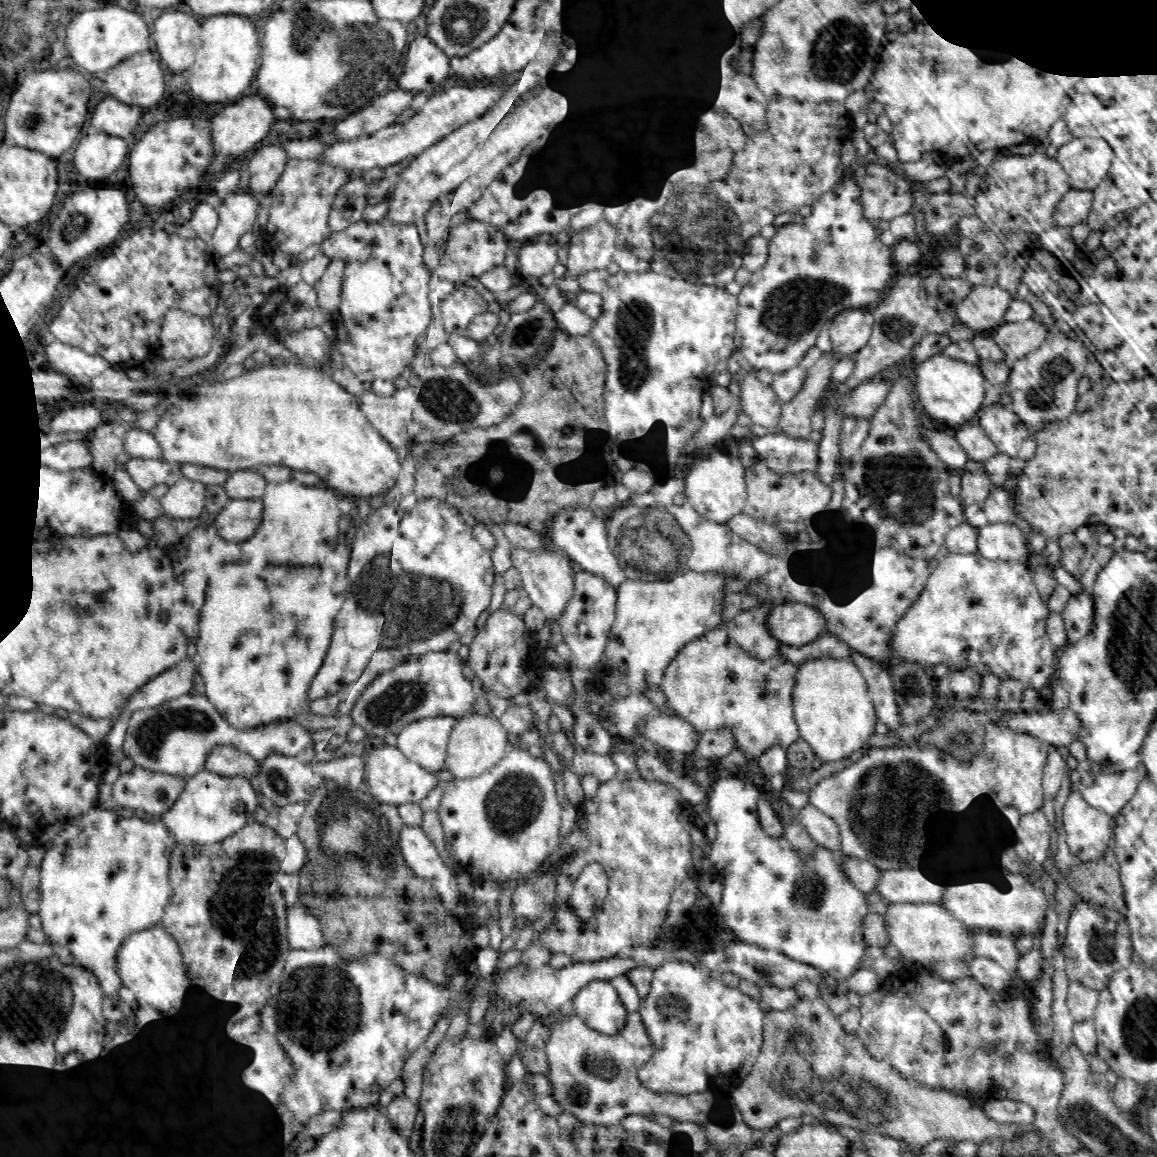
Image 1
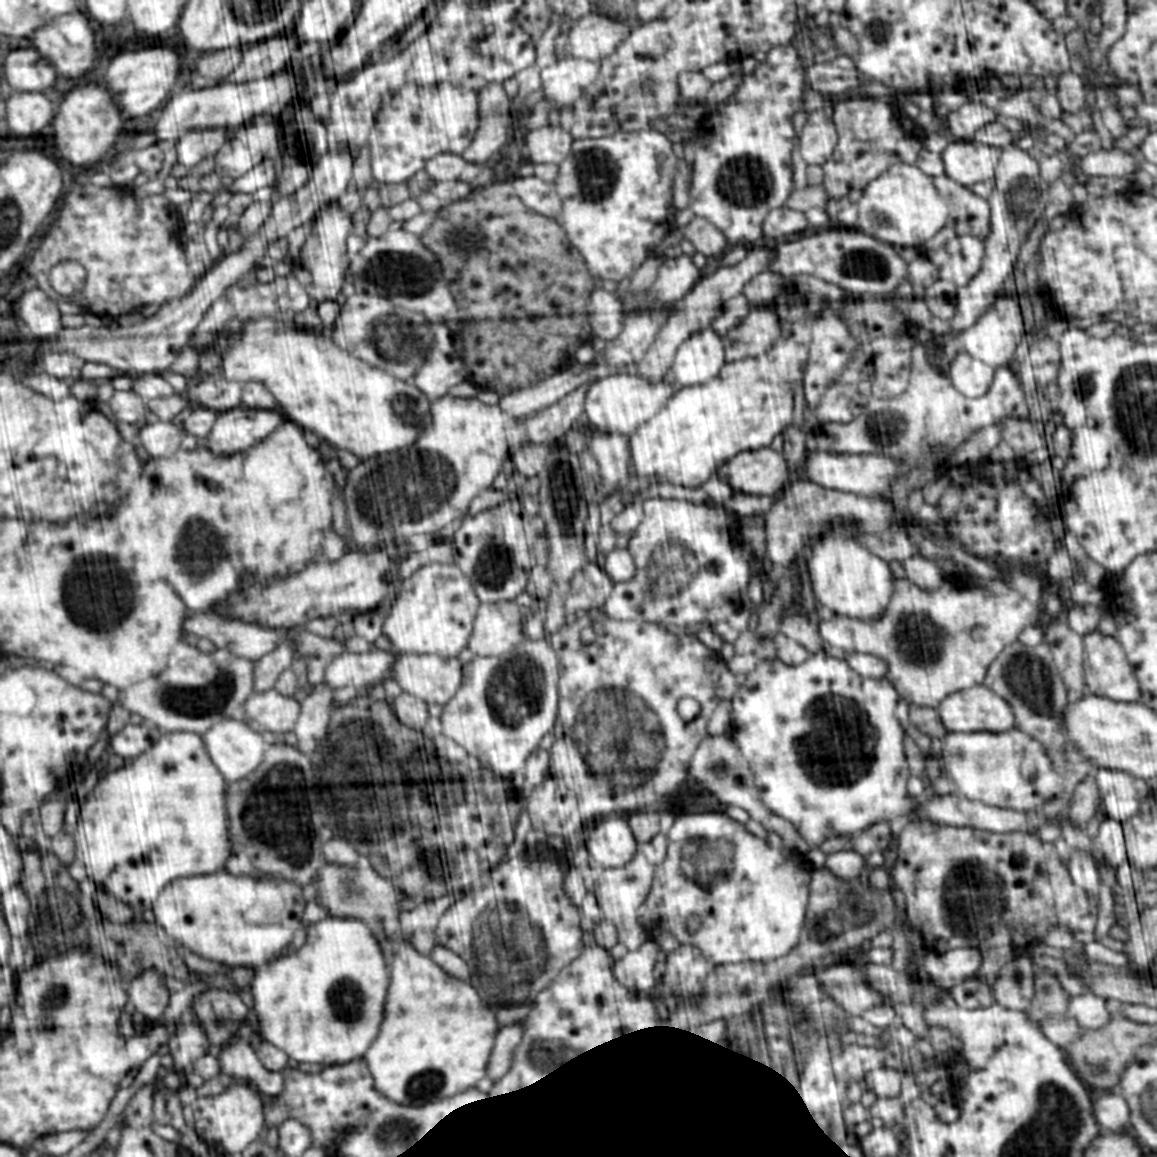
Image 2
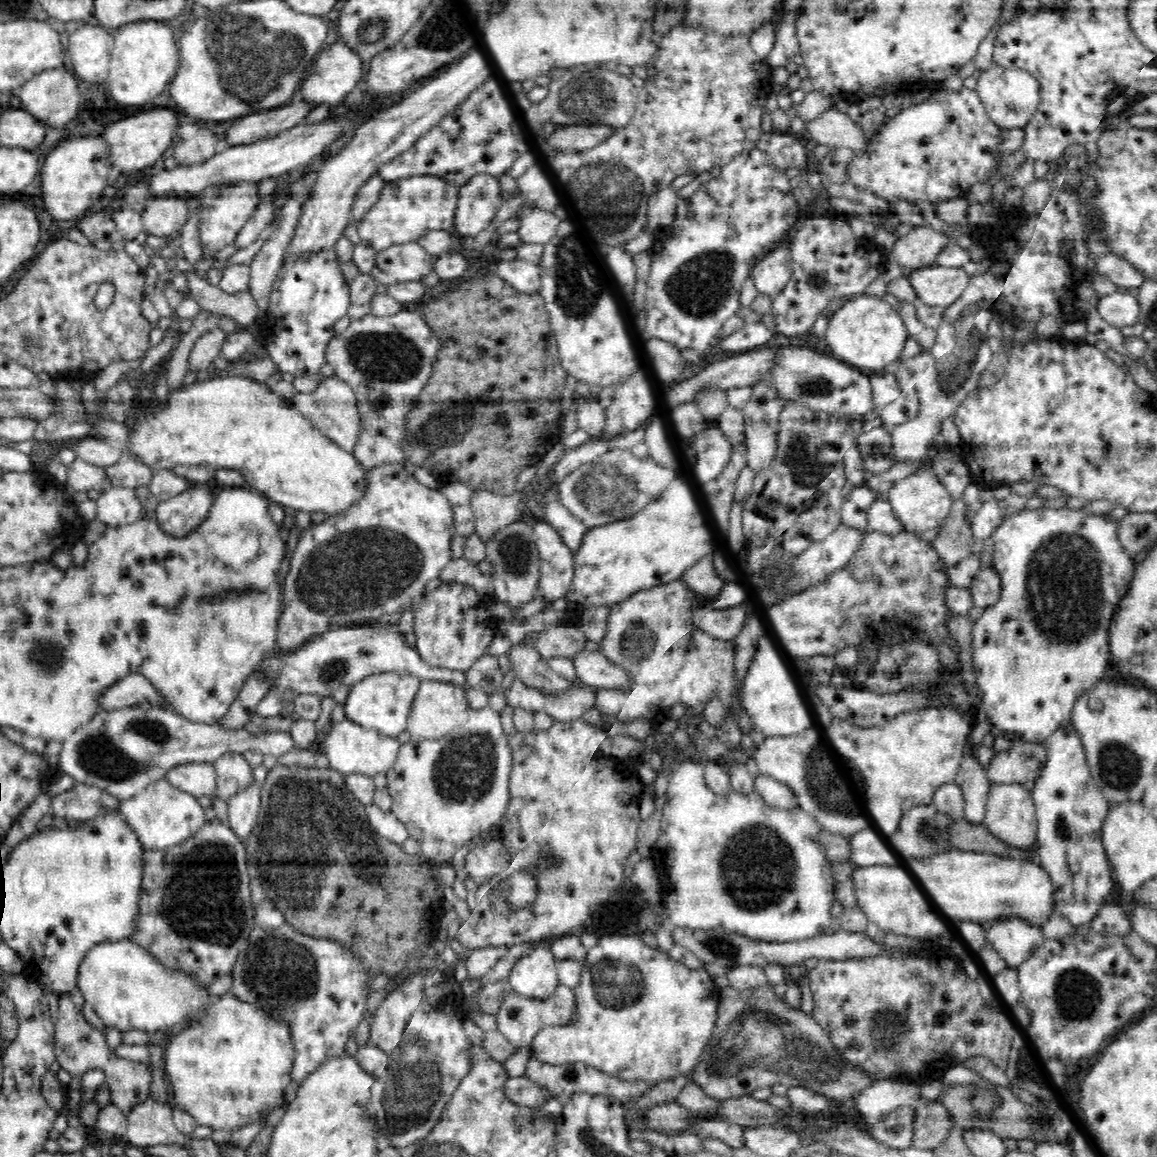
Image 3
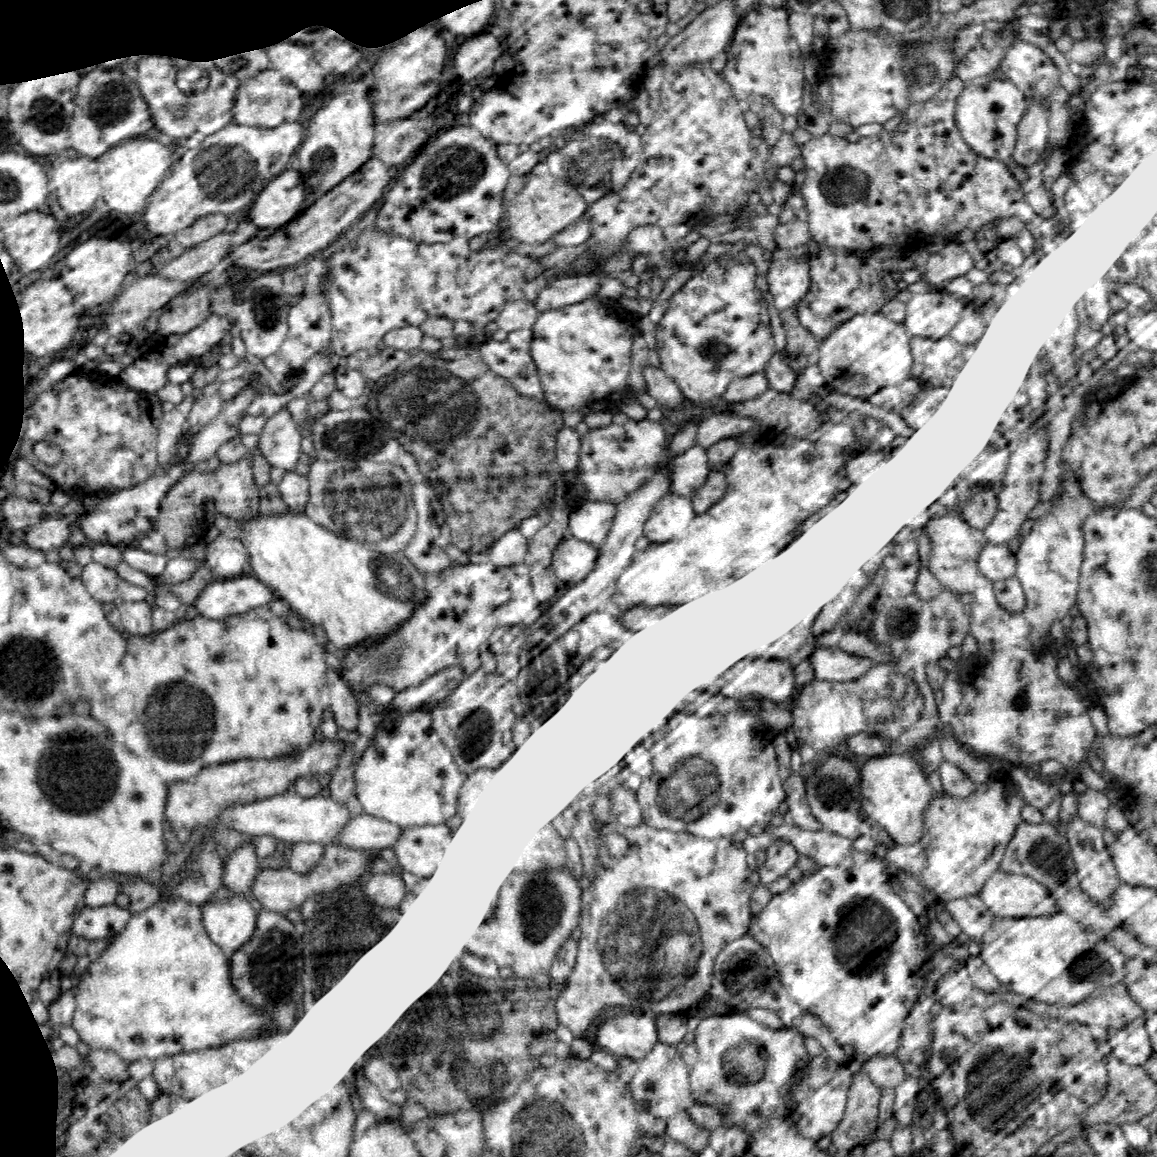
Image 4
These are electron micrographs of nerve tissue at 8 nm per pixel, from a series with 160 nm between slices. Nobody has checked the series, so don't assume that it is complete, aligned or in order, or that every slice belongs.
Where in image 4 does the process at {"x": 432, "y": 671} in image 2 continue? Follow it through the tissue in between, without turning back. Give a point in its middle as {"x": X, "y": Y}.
{"x": 427, "y": 852}

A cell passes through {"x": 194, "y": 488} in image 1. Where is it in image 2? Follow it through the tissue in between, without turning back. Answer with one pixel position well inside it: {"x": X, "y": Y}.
{"x": 160, "y": 440}

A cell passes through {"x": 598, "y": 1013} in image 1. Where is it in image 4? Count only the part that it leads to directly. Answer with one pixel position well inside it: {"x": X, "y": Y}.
{"x": 627, "y": 1036}

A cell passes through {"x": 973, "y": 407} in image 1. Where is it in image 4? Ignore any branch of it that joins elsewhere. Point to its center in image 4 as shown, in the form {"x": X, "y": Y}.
{"x": 867, "y": 354}

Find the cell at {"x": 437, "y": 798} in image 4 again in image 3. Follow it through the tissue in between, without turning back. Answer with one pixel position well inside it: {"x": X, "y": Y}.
{"x": 380, "y": 704}

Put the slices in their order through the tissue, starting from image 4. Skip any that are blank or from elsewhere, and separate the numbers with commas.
4, 2, 3, 1

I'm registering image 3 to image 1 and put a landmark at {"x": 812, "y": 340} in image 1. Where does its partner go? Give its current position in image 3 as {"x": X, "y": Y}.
{"x": 729, "y": 288}

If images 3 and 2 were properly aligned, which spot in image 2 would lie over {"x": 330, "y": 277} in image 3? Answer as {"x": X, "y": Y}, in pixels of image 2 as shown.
{"x": 355, "y": 190}

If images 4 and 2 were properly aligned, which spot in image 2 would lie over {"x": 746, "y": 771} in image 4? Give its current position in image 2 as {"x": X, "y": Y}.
{"x": 717, "y": 576}

